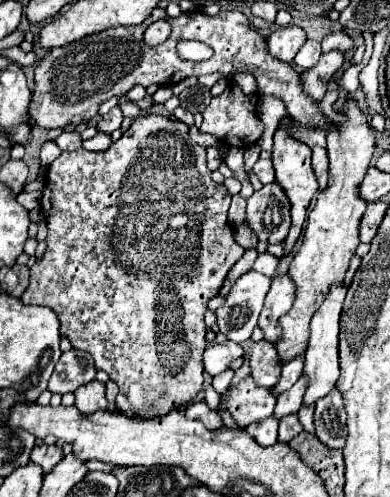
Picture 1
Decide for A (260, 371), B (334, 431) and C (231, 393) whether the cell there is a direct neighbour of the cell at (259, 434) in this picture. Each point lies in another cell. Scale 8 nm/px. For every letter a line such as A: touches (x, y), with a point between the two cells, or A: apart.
A: apart
B: apart
C: touches (258, 421)

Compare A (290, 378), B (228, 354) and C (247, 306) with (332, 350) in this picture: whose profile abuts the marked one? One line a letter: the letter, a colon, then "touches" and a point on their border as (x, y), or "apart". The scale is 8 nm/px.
A: touches (303, 364)
B: apart
C: apart

